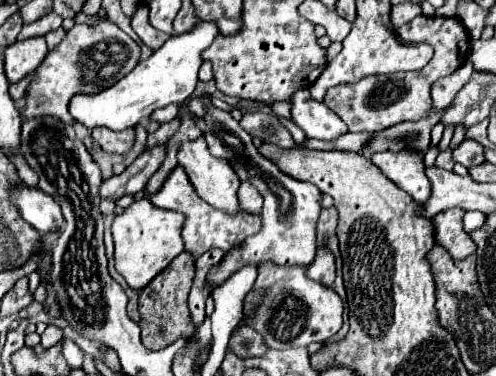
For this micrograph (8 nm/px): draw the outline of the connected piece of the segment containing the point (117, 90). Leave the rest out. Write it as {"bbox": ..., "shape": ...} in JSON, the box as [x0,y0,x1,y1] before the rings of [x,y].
{"bbox":[68,22,220,132],"shape":[[[200,22],[188,34],[172,36],[158,52],[154,52],[148,60],[138,62],[138,66],[122,80],[118,80],[114,86],[98,94],[76,94],[68,106],[72,118],[80,122],[84,128],[88,128],[88,132],[92,132],[94,128],[108,128],[120,132],[126,128],[134,128],[156,108],[186,102],[198,84],[198,70],[202,64],[200,54],[214,42],[218,34],[220,32],[216,24]]]}

